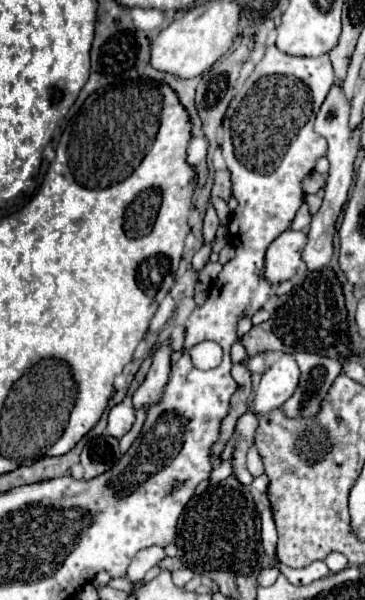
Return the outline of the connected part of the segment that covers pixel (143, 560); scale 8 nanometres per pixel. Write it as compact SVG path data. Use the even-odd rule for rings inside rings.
M150 547L150 549L138 551L132 558L126 577L132 579L132 581L142 579L142 577L144 577L154 565L158 565L164 557L166 557L166 553L164 553L162 547Z

